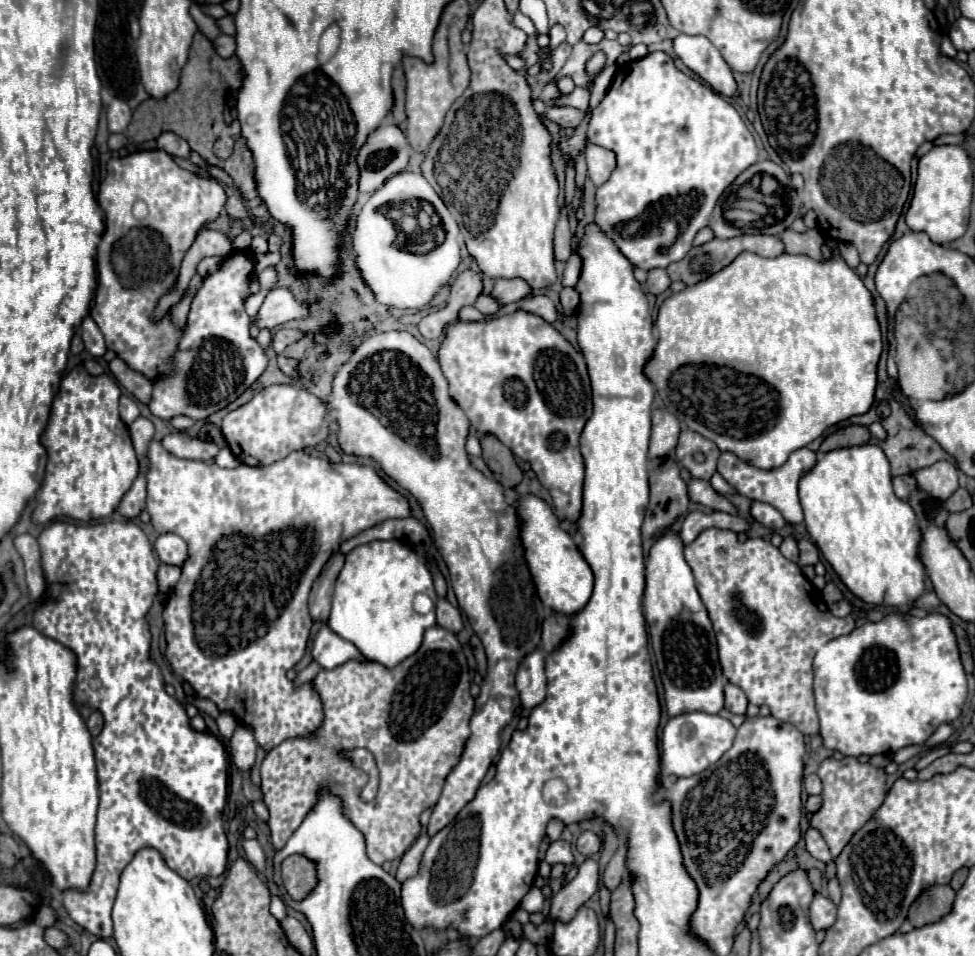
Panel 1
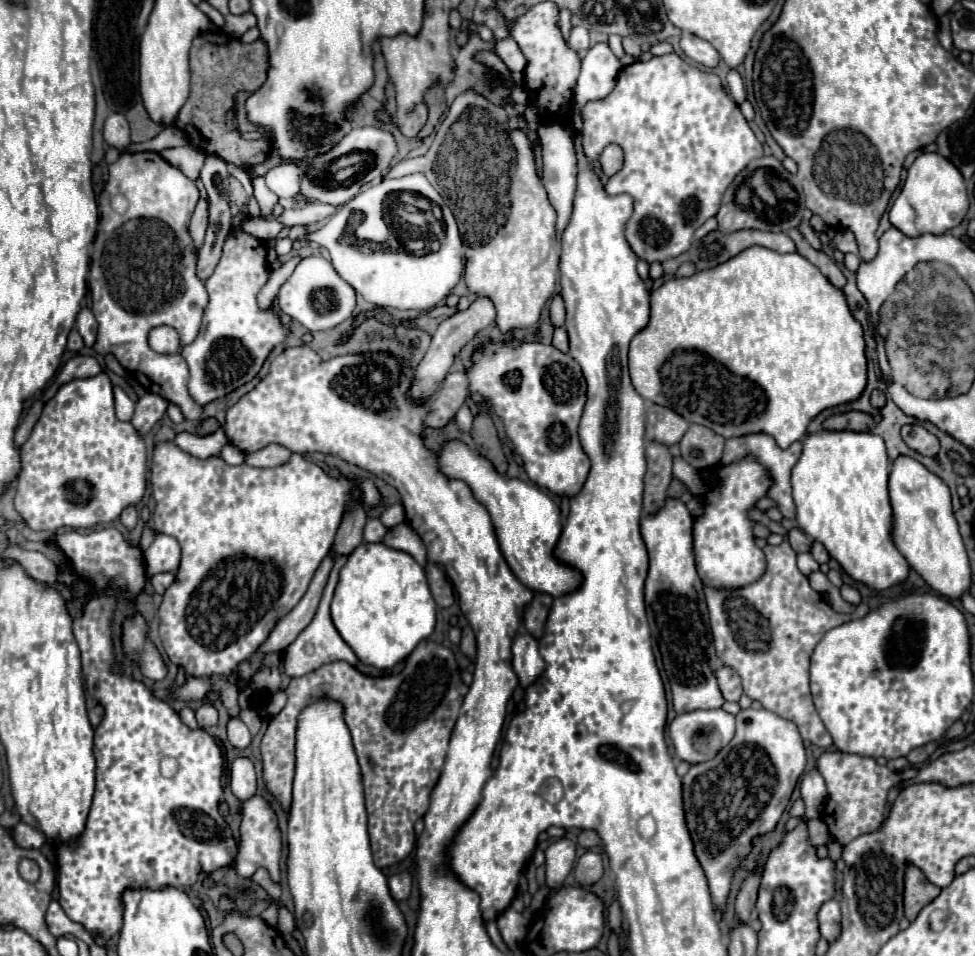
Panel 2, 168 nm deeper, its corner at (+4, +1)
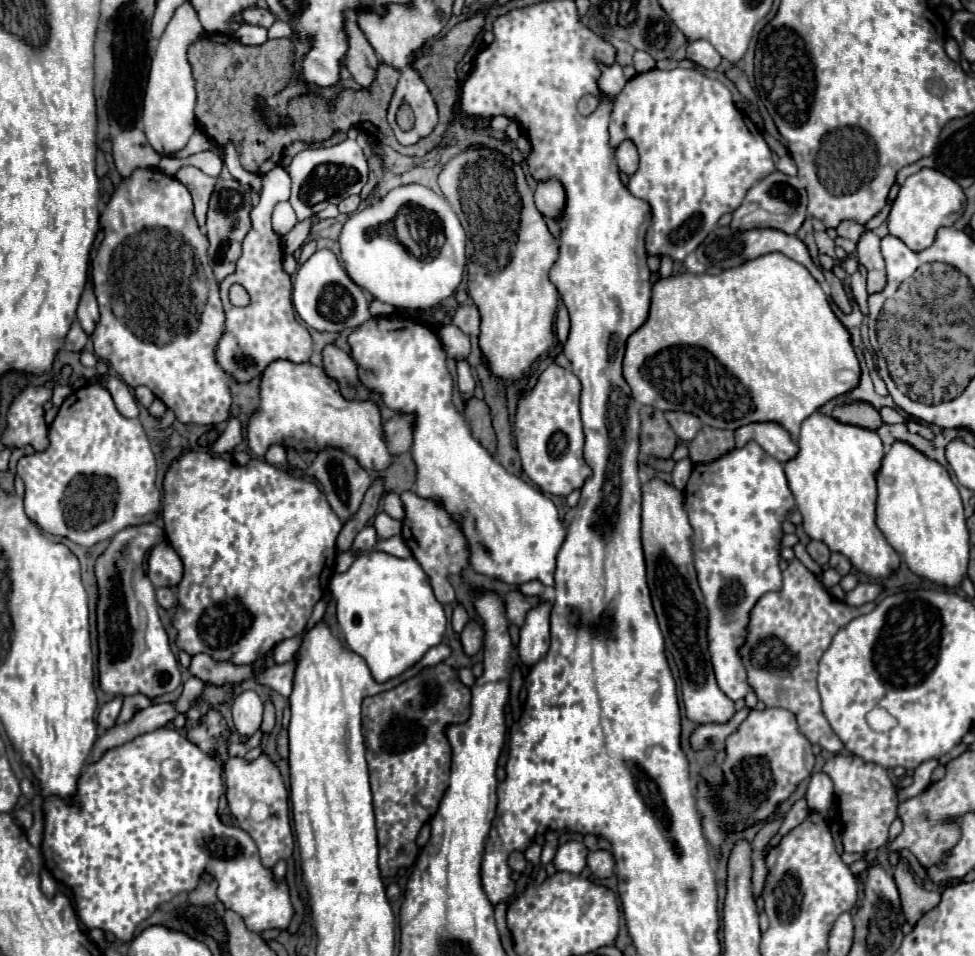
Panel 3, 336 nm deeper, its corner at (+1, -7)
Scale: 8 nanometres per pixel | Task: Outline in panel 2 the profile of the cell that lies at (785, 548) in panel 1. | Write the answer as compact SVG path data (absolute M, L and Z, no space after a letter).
M793 528L793 530L789 532L789 544L791 544L791 548L793 548L795 552L809 552L813 540L807 538L807 534L801 532L799 528Z

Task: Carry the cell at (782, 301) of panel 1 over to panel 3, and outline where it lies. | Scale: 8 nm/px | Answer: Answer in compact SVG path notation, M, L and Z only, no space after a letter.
M772 252L758 256L754 260L748 260L736 268L724 270L716 276L710 274L680 274L672 278L658 280L652 288L652 306L650 306L650 316L642 328L638 328L626 344L626 354L624 354L624 378L632 388L632 396L638 404L646 404L658 410L680 410L680 412L690 412L694 414L702 424L718 428L718 430L738 430L740 426L752 424L752 422L776 422L782 428L788 430L792 440L798 438L800 434L800 424L804 418L812 416L820 406L830 402L832 398L838 398L850 390L854 390L860 384L860 364L856 350L850 340L848 328L836 318L828 294L822 290L822 286L810 276L810 272L802 266L790 260L784 254Z

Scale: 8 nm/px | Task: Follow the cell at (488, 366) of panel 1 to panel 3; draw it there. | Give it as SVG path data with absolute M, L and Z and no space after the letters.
M550 364L534 388L518 396L516 446L526 476L546 494L568 496L592 476L592 468L582 456L584 432L580 420L580 380L560 364Z

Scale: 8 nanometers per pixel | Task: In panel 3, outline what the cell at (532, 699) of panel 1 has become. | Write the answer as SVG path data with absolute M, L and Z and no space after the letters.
M542 602L528 612L526 624L520 630L518 656L526 668L532 668L546 652L550 640L550 602Z

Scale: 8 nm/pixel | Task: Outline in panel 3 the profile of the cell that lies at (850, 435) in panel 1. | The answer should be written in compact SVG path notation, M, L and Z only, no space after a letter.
M866 402L838 406L838 408L832 410L832 418L838 420L838 422L842 422L842 424L860 426L860 428L866 428L866 430L878 430L882 426L878 410L874 410Z

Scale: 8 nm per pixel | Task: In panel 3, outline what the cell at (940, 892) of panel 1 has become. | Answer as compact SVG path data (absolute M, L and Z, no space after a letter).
M906 864L896 866L894 880L900 890L904 916L908 920L908 924L912 924L912 926L920 920L920 916L924 912L932 910L940 902L940 890L924 890L922 886L918 886Z

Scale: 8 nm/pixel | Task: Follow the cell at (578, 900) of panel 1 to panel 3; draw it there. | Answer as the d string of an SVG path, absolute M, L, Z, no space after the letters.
M604 850L590 852L588 854L588 868L594 874L594 878L598 878L598 880L610 878L614 872L614 858L610 852L604 852Z

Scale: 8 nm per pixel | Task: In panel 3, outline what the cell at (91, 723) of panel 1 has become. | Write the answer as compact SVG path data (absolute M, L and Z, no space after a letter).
M116 696L116 698L110 700L110 702L106 702L106 704L102 706L100 714L98 714L98 720L96 720L98 726L100 726L102 730L112 728L114 722L116 722L116 716L118 716L118 712L120 712L120 708L122 708L122 698L120 698L120 696Z

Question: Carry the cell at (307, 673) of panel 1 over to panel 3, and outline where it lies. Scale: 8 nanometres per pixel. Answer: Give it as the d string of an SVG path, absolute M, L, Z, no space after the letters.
M266 700L264 704L264 722L262 722L262 732L264 734L270 734L274 730L274 724L276 724L276 718L274 718L274 706L270 700Z

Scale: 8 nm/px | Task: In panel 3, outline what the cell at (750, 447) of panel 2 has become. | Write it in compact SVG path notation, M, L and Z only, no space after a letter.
M748 424L736 430L736 448L742 448L746 442L756 442L762 446L772 458L786 464L798 454L798 444L794 444L780 428L780 424Z

